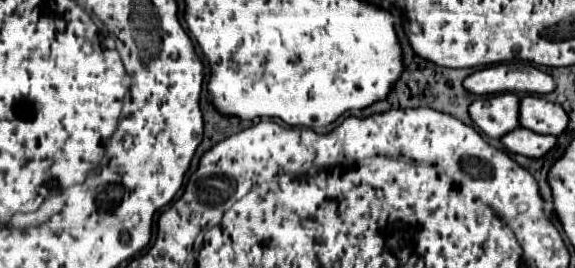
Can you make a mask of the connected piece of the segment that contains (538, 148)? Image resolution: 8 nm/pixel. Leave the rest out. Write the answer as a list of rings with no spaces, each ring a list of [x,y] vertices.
[[[520,128],[520,130],[514,130],[512,134],[506,134],[502,138],[502,144],[516,154],[522,154],[528,158],[542,158],[556,146],[556,138],[536,134],[528,128]]]

